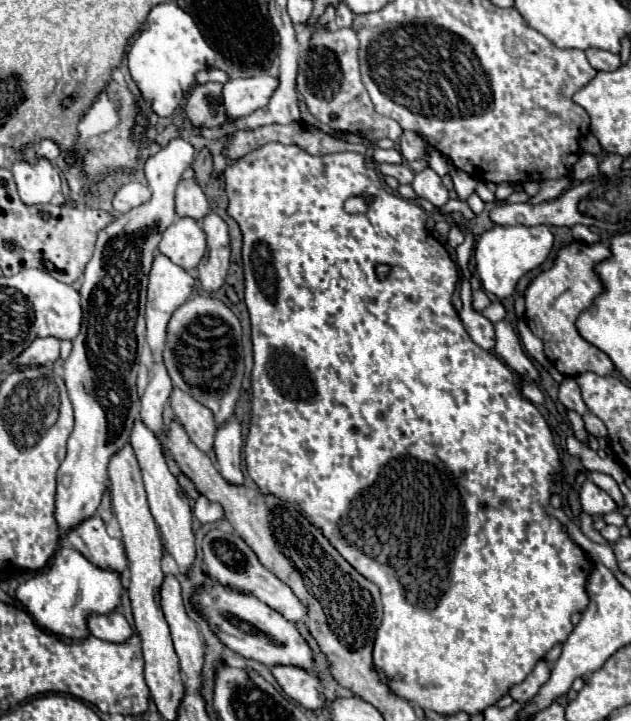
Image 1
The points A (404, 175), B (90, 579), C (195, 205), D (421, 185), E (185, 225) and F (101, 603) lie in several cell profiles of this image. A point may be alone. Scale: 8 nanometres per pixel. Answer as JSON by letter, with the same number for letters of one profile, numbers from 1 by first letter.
{"A":1,"B":2,"C":3,"D":4,"E":5,"F":2}

